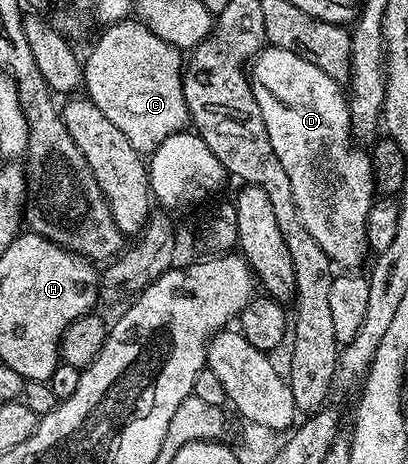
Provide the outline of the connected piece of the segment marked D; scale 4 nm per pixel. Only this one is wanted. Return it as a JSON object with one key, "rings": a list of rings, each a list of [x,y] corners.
{"rings":[[[272,46],[253,57],[247,75],[271,138],[271,150],[291,178],[291,194],[295,194],[303,226],[338,269],[360,269],[365,252],[370,251],[367,222],[375,203],[373,164],[368,151],[353,148],[349,101],[342,85],[309,59]]]}

